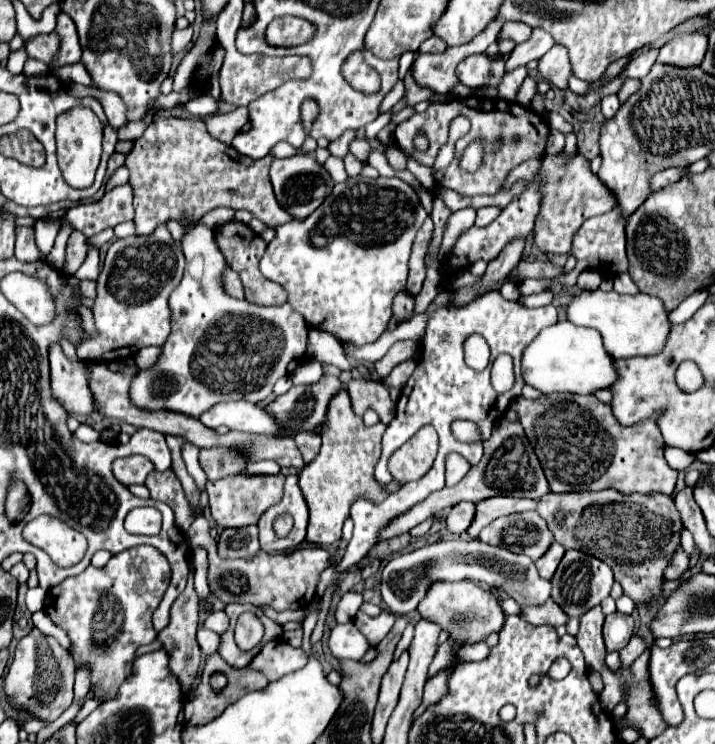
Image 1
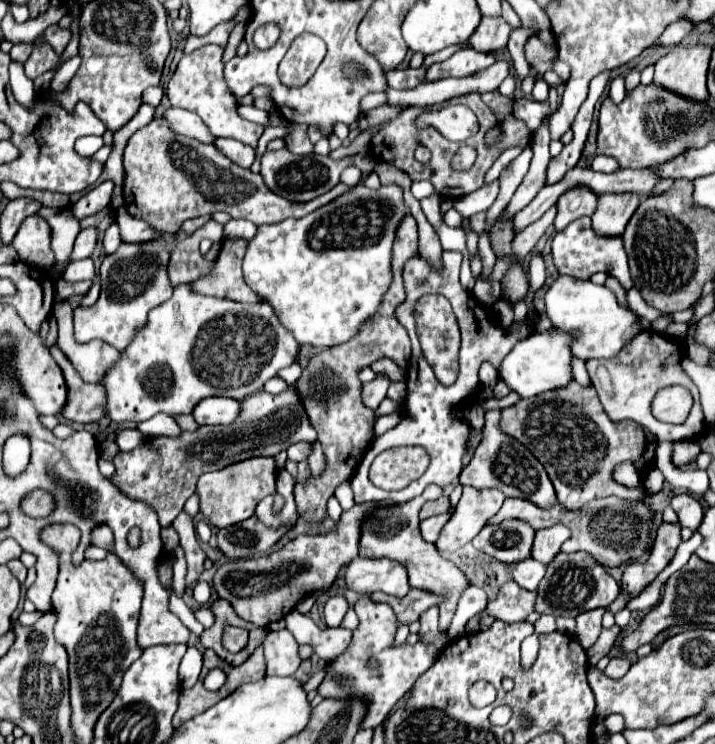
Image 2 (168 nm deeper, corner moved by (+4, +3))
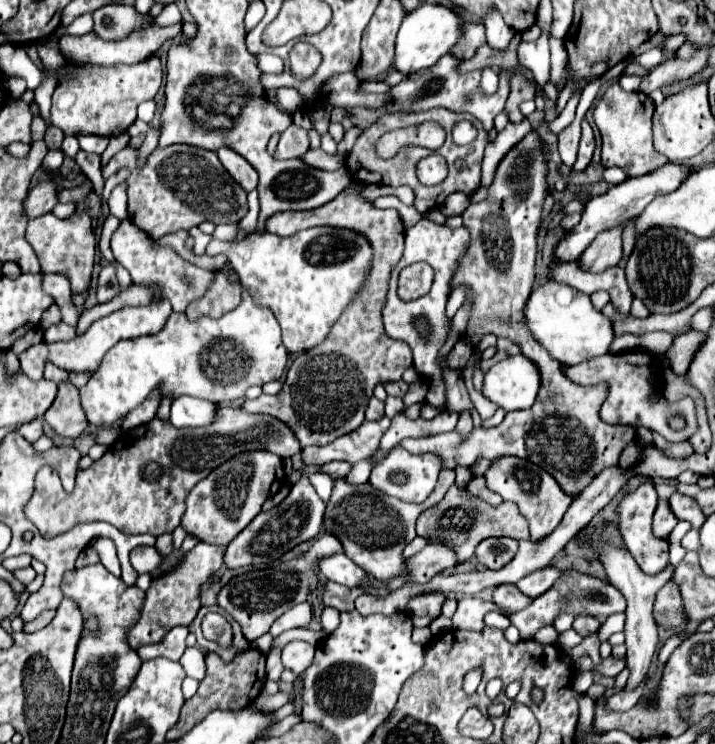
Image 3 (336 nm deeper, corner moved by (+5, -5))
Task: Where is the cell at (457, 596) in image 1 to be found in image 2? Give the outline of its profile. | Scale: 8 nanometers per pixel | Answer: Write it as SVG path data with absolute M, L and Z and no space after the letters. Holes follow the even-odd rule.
M428 486L424 490L424 494L420 498L414 498L406 504L400 506L392 506L388 510L380 510L380 514L372 514L372 518L368 518L362 526L362 538L360 538L360 556L364 558L392 558L398 562L404 562L408 566L408 578L410 578L410 586L442 596L442 602L438 604L440 608L440 628L446 630L448 624L452 622L452 616L456 612L460 594L470 586L466 574L450 560L442 558L436 552L434 544L428 544L422 536L420 536L420 518L418 512L422 508L424 502L428 500L436 500L442 496L440 486Z

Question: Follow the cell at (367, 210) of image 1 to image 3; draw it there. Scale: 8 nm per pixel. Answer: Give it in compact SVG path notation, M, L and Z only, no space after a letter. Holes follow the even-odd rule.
M238 224L217 225L205 252L211 256L227 256L231 266L239 272L241 284L251 288L257 304L267 306L277 318L283 332L283 344L289 352L303 352L323 342L323 338L327 338L327 330L331 330L335 318L343 312L343 306L347 306L347 302L359 292L359 286L363 286L365 272L371 266L371 246L367 246L367 240L359 234L351 234L349 230L335 230L329 226L301 230L287 238L267 232L247 234L243 240L236 240L238 230Z

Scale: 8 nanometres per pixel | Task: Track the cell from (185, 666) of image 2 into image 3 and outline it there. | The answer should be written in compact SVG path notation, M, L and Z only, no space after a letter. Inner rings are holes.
M197 646L187 648L179 662L185 668L187 676L191 676L195 680L203 680L203 676L205 676L205 652L201 648L197 648Z

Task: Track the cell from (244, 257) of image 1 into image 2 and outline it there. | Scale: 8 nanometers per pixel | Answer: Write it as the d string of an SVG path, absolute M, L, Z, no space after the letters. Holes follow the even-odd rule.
M226 238L222 240L220 254L216 258L216 266L212 276L206 280L208 292L202 292L202 278L192 282L192 288L200 294L208 296L220 296L236 302L262 302L260 296L244 284L244 274L242 274L242 260L246 254L248 240L234 240Z

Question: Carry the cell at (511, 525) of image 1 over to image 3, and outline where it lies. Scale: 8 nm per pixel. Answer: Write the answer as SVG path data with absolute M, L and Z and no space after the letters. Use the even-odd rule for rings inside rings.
M487 538L477 546L475 556L483 566L497 570L497 568L503 568L507 562L511 562L511 558L515 556L515 550L517 550L517 540Z

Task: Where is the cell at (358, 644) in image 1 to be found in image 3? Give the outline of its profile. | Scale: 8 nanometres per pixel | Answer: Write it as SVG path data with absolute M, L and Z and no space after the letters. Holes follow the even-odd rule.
M295 640L281 650L281 662L285 668L289 668L293 674L299 676L311 664L313 652L315 652L315 646L303 640Z

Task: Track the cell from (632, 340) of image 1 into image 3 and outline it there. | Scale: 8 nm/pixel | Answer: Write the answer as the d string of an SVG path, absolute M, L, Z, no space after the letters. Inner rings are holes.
M553 280L545 282L543 286L531 292L523 310L523 318L527 320L531 336L549 352L549 356L569 366L593 356L607 354L611 340L615 338L611 322L599 310L593 308L587 294Z

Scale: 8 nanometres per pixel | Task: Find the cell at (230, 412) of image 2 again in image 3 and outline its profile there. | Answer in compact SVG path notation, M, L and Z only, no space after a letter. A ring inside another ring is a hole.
M177 396L171 404L171 424L177 428L195 428L211 424L211 418L217 410L217 404L211 404L193 396Z

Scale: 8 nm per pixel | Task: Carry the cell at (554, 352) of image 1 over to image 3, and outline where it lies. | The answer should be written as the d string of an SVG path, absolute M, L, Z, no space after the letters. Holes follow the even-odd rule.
M523 354L493 364L483 378L481 394L505 412L531 408L539 392L539 370Z

